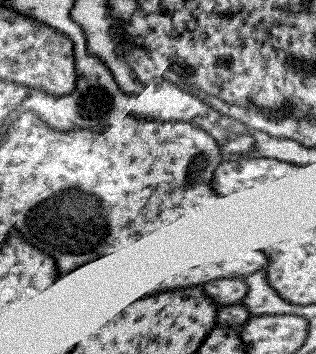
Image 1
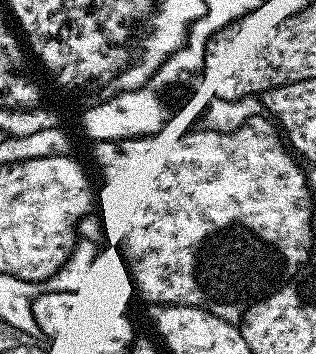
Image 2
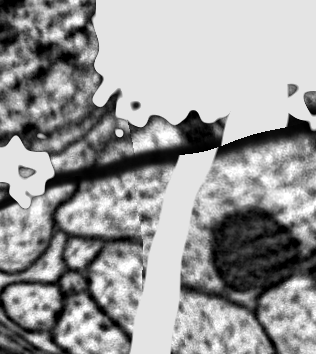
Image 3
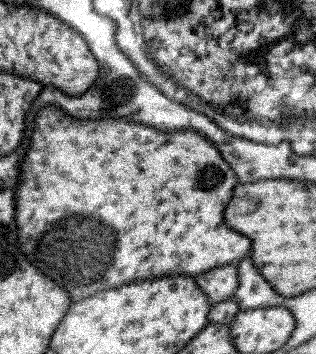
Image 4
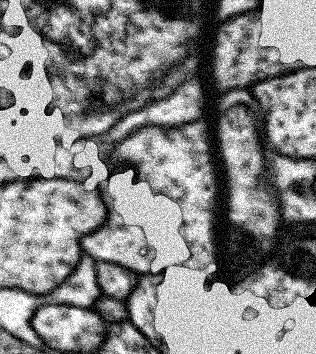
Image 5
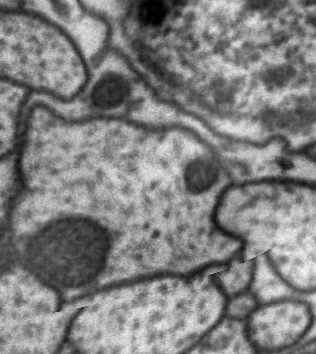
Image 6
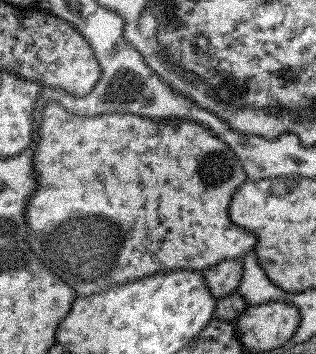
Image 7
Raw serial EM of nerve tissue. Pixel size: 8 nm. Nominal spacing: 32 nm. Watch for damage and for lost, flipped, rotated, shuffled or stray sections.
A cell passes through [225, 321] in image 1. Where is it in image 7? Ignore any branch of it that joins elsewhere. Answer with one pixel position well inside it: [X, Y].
[230, 308]

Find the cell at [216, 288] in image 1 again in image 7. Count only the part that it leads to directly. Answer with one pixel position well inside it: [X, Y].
[223, 279]

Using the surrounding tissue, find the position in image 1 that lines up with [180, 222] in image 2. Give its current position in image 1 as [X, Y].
[123, 185]

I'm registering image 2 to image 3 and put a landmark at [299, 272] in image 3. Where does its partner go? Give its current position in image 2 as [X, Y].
[283, 288]

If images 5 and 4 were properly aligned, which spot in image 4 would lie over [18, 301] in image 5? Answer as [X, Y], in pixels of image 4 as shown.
[310, 302]

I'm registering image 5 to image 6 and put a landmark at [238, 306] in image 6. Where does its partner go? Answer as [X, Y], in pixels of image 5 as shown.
[113, 308]

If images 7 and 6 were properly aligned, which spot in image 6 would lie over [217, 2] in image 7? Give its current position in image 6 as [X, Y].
[204, 5]

